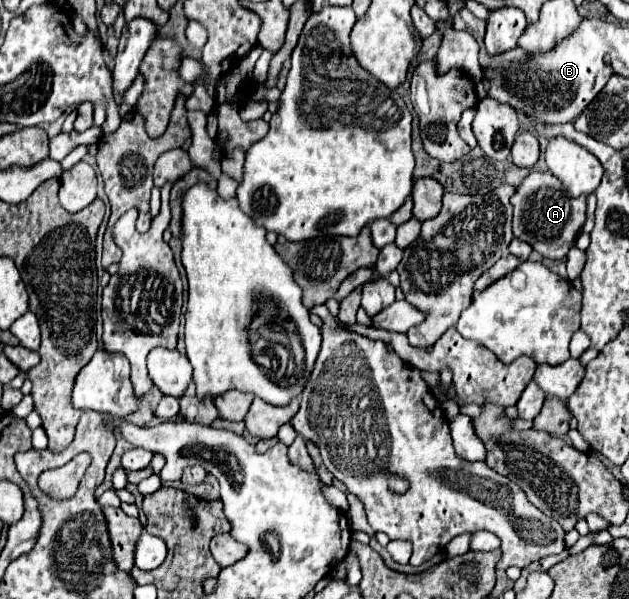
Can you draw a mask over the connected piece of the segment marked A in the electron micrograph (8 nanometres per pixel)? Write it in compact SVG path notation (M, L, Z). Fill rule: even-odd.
M531 172L523 184L517 188L517 194L511 198L515 208L513 214L513 234L515 240L509 244L509 252L519 260L527 260L531 250L537 250L545 258L565 258L569 248L575 244L575 238L585 222L585 196L573 198L561 186L561 182L551 172Z

